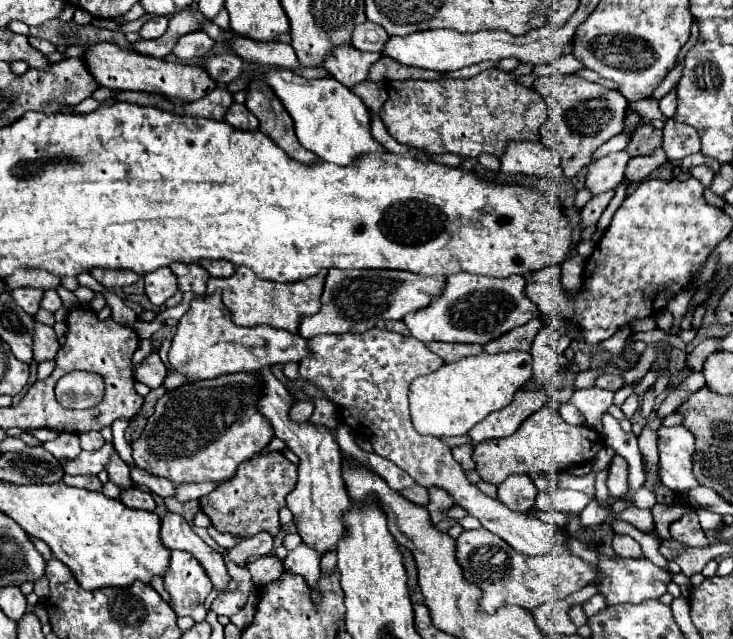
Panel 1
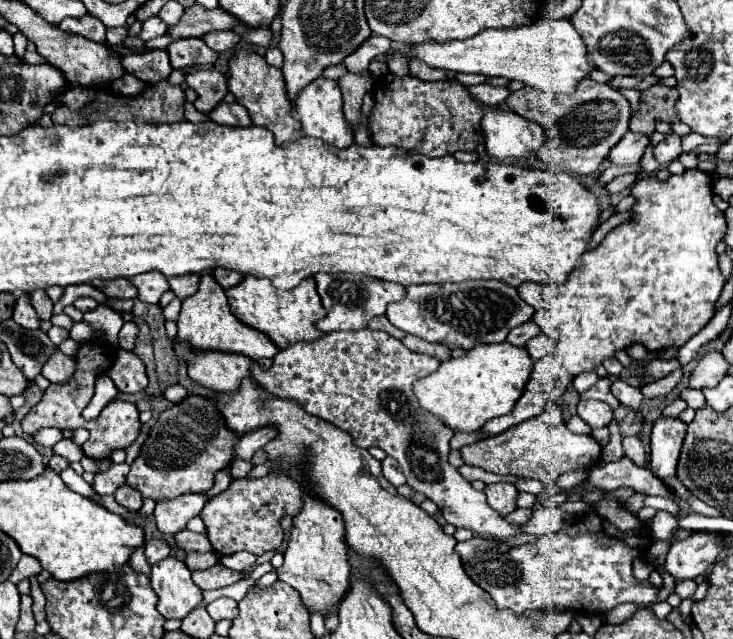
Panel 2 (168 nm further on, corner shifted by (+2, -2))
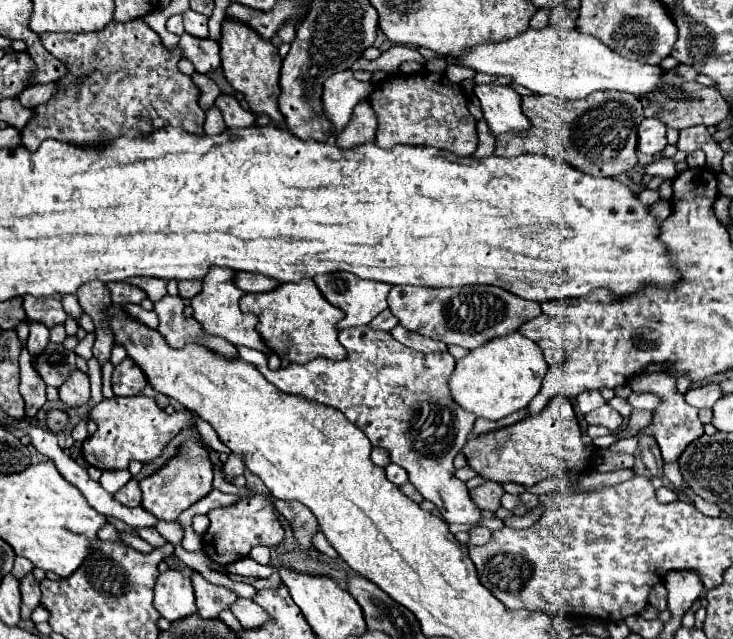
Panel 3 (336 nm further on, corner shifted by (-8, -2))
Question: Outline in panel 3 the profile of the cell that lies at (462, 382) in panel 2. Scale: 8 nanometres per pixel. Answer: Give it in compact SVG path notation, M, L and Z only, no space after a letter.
M517 330L515 334L495 338L481 348L471 350L465 358L457 360L457 366L449 378L449 388L453 400L467 412L489 420L499 420L529 406L541 388L545 370L547 362L541 348L529 338L523 338L523 334Z

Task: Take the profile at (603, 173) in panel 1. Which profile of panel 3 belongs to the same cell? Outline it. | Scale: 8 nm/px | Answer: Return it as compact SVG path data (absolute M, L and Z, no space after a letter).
M645 118L639 124L639 152L655 156L659 154L665 146L667 146L667 138L665 138L667 126L663 126L663 122L659 122L657 118Z

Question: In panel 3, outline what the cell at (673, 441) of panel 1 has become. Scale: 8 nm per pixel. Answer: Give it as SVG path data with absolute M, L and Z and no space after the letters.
M653 372L653 374L647 374L647 376L637 376L637 378L633 378L633 382L637 382L635 388L637 388L639 392L655 392L655 394L657 394L657 388L663 388L663 390L661 390L663 402L661 402L659 408L655 408L655 410L651 412L651 414L653 414L653 420L651 420L649 426L643 428L643 434L649 434L649 436L655 438L655 442L657 442L659 448L661 448L661 456L663 456L665 462L675 462L675 460L679 458L679 454L681 454L695 438L699 438L699 436L703 434L703 424L701 424L701 420L699 420L699 416L697 416L697 410L695 410L693 406L689 406L689 404L683 400L683 396L673 390L673 388L675 388L675 378L671 378L671 374L663 374L663 372L655 374L655 372Z

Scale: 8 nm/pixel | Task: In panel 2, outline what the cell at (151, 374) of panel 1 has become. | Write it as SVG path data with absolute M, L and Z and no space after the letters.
M125 350L117 352L117 358L107 374L121 392L143 392L149 384L143 360Z

